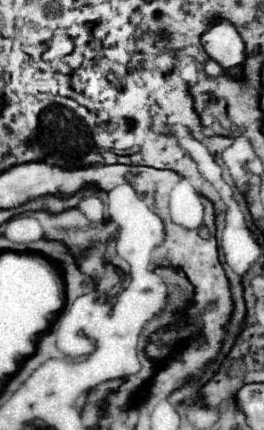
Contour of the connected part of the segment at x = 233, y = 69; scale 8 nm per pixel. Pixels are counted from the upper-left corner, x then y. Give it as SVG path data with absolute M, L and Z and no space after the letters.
M217 19L215 25L203 33L201 43L207 55L217 61L229 77L245 77L245 71L241 69L245 63L245 43L229 21Z

